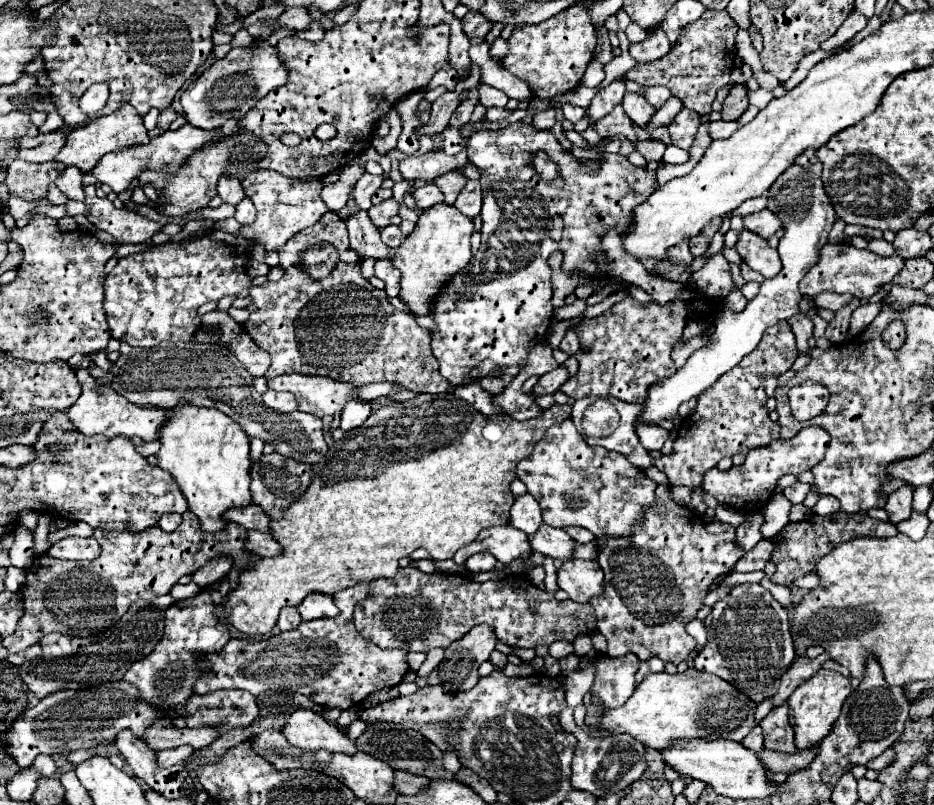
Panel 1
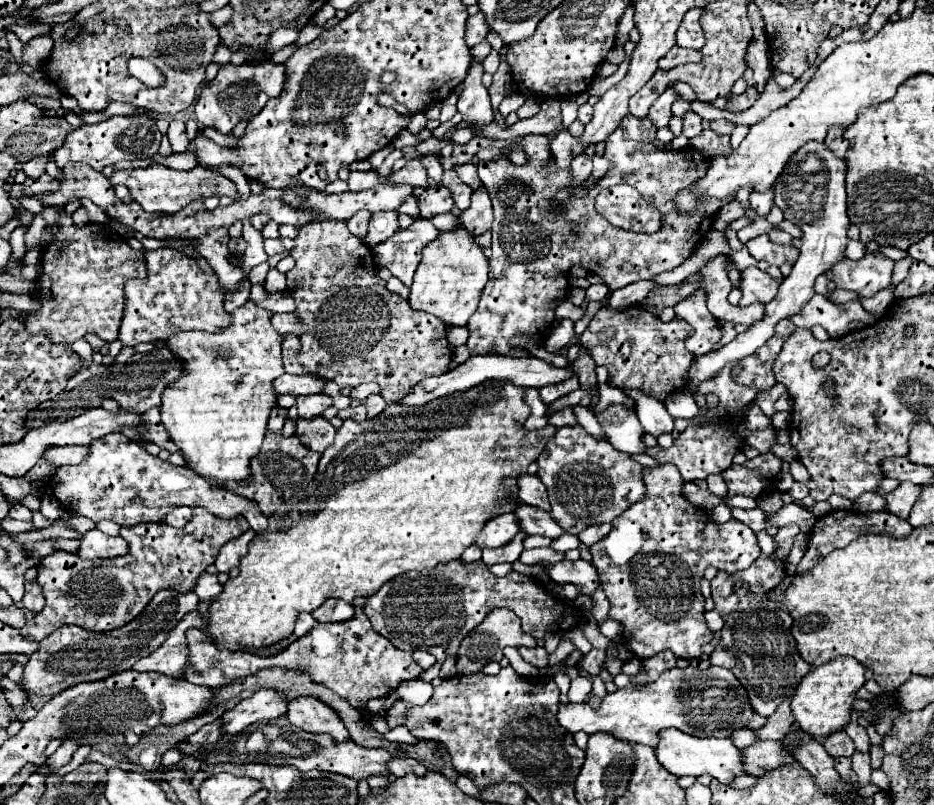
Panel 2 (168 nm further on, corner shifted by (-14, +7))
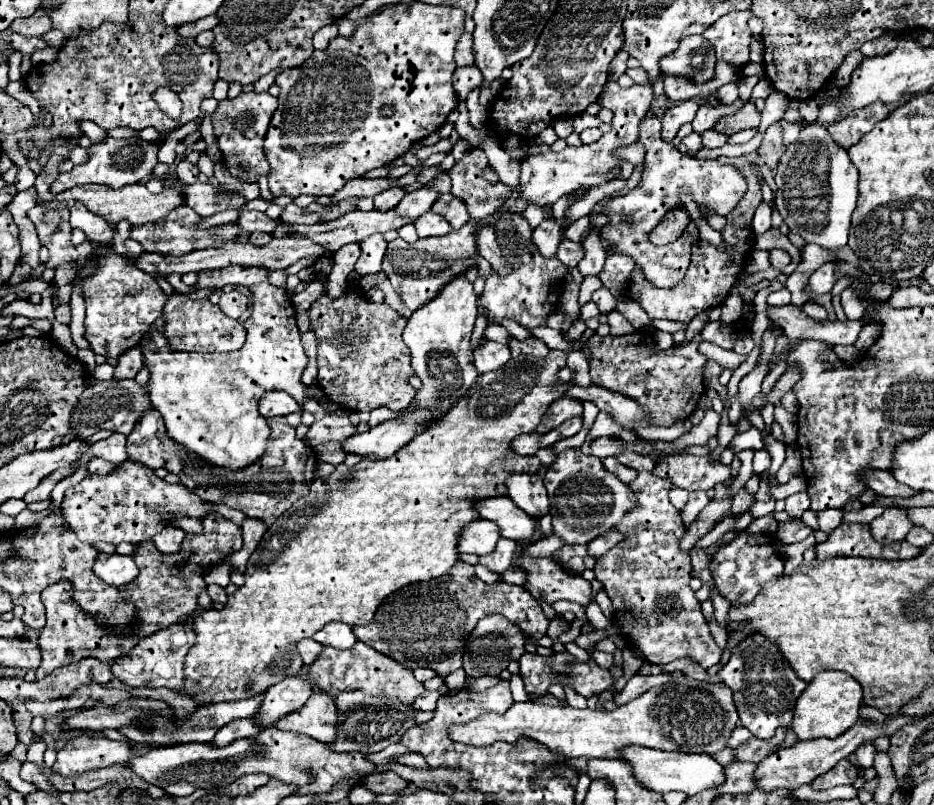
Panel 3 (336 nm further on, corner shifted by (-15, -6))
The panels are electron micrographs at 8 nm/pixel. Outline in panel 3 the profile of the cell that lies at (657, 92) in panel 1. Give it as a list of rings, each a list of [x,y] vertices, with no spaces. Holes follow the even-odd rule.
[[[773,92],[767,100],[765,100],[765,110],[761,112],[761,126],[757,128],[759,132],[765,132],[773,122],[781,120],[785,114],[785,106],[787,106],[787,96],[783,92]]]

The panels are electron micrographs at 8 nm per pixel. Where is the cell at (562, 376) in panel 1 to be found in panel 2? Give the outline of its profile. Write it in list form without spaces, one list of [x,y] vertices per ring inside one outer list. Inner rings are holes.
[[[574,375],[574,377],[570,377],[570,379],[560,381],[560,383],[544,385],[544,387],[540,389],[540,399],[542,399],[546,405],[550,405],[550,403],[556,401],[558,397],[562,397],[562,395],[566,395],[566,393],[578,389],[578,387],[580,387],[580,383],[578,383],[578,377]]]

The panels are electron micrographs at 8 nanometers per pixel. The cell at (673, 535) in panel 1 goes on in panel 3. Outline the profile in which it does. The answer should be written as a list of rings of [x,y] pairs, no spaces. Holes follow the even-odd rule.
[[[641,472],[629,484],[629,488],[635,494],[637,506],[631,512],[627,512],[627,516],[623,516],[621,522],[617,524],[617,530],[623,530],[627,538],[623,540],[623,544],[611,548],[605,556],[601,556],[595,568],[597,580],[603,584],[603,590],[607,592],[615,606],[615,622],[621,626],[621,634],[629,638],[633,646],[651,664],[669,664],[683,656],[695,658],[703,668],[719,664],[723,650],[715,644],[709,632],[709,624],[701,614],[701,602],[689,588],[691,560],[689,554],[679,548],[679,540],[685,532],[685,526],[681,522],[679,510],[675,510],[675,506],[669,502],[671,482],[667,482],[665,478],[655,478],[649,472]]]

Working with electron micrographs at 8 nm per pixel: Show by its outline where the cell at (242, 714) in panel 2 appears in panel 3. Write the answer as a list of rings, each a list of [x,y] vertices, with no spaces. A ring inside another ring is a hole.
[[[289,676],[271,686],[265,692],[265,702],[261,706],[261,714],[253,720],[261,730],[271,728],[279,718],[299,710],[309,696],[313,694],[313,684],[303,676]]]

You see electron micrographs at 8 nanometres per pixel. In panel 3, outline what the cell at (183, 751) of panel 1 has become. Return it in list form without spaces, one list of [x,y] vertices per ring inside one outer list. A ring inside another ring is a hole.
[[[235,720],[235,722],[229,722],[227,726],[223,726],[223,730],[219,730],[215,734],[215,740],[211,744],[227,746],[227,742],[233,742],[237,738],[255,738],[259,732],[261,732],[259,724],[255,724],[251,720]]]

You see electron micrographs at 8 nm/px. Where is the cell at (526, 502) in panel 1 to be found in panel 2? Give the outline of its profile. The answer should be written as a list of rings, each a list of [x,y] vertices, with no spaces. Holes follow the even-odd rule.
[[[524,475],[522,479],[518,479],[518,497],[522,503],[526,505],[532,505],[536,509],[542,509],[542,511],[550,511],[550,501],[548,501],[548,493],[546,493],[546,487],[542,485],[542,481],[536,477],[536,475]]]

